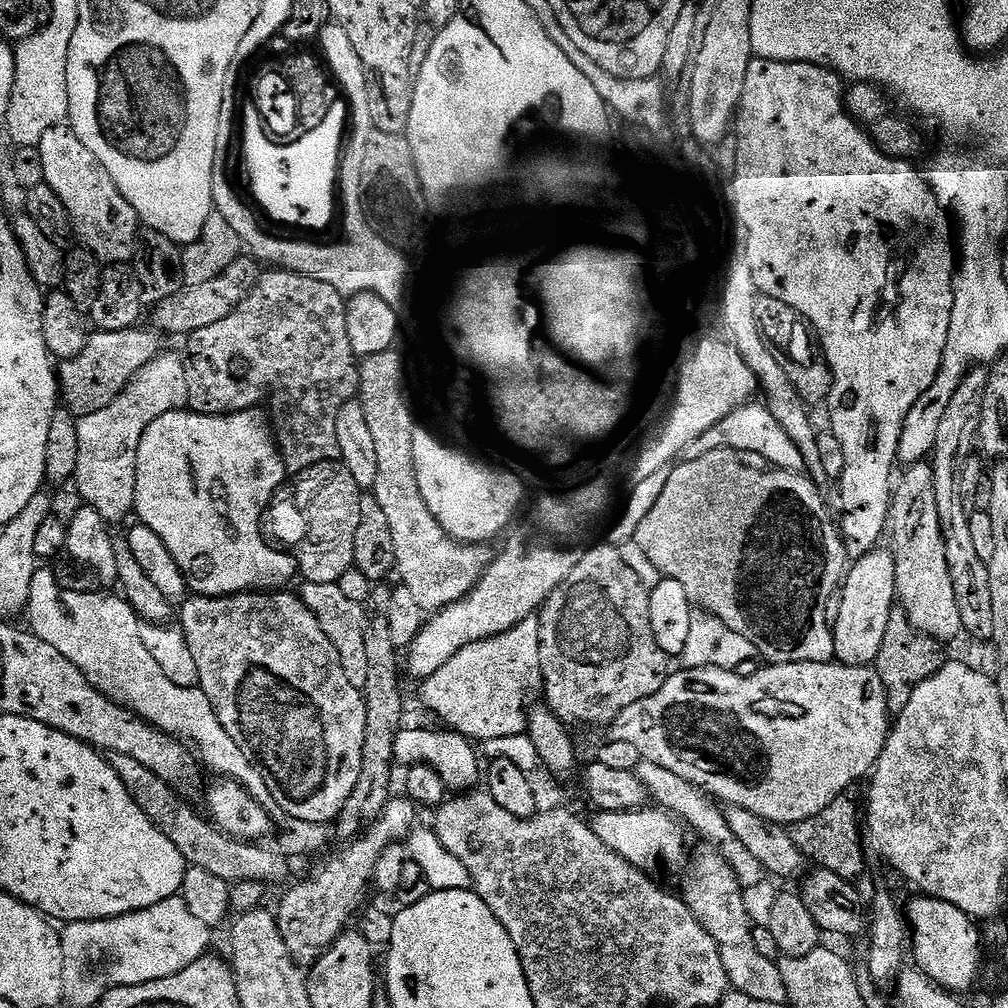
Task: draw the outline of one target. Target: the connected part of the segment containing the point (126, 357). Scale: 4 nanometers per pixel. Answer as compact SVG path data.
M137 326L126 330L114 330L113 332L93 331L86 342L86 350L78 354L78 358L70 358L63 361L58 368L58 396L63 407L67 408L73 416L79 418L86 414L98 414L98 410L106 410L118 394L122 394L130 386L130 382L144 367L158 355L161 355L161 333L151 327Z

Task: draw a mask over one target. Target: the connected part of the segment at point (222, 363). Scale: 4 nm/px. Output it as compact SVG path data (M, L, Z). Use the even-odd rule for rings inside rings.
M264 271L257 275L256 284L248 291L244 301L229 316L222 318L222 322L214 322L214 326L206 326L206 330L198 330L187 337L188 356L186 355L184 365L186 366L188 408L203 416L231 416L234 412L259 409L260 403L268 400L266 412L270 417L270 427L276 437L276 446L280 449L280 457L284 459L285 469L289 473L299 474L319 464L339 461L338 434L334 430L334 422L338 418L338 410L342 410L342 406L346 406L346 402L357 399L360 391L360 366L354 350L350 350L348 305L345 297L340 296L338 290L334 290L334 286L326 286L326 282L318 282L318 278L306 278L297 272Z

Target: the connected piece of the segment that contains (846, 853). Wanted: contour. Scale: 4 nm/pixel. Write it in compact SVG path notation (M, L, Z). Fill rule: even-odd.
M853 786L843 792L822 814L814 814L814 818L806 818L802 822L791 825L794 846L816 868L830 870L830 874L838 874L843 880L859 881L859 876L866 872L864 858L865 829L862 827L862 792ZM860 791L860 792L859 792ZM861 828L861 829L860 829Z

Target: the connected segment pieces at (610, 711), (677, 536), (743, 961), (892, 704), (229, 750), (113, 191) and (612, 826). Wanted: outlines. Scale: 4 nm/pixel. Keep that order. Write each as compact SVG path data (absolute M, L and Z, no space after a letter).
M600 542L588 549L582 562L578 562L578 566L574 566L572 573L556 587L554 594L550 594L550 598L538 613L540 618L540 666L538 672L539 675L544 675L544 696L548 699L545 701L552 713L569 726L593 724L594 727L600 728L603 724L604 727L612 725L618 718L618 714L622 714L628 706L634 706L634 702L642 702L642 698L650 698L666 683L670 675L670 667L668 668L670 657L663 652L661 646L658 646L654 627L651 625L651 591L643 584L642 578L626 564L619 547L615 543L607 543Z
M714 448L705 451L694 460L681 464L669 477L668 493L651 507L648 516L639 523L638 541L649 555L650 562L657 567L664 578L680 582L686 588L686 593L689 594L690 600L697 609L722 618L722 622L726 622L730 630L742 634L742 638L750 638L750 642L754 642L757 653L768 664L797 664L798 662L831 664L836 660L836 643L832 633L833 626L827 622L826 606L829 605L830 598L834 598L841 591L846 579L846 569L850 564L841 529L837 525L836 528L832 525L832 516L824 505L823 494L820 493L823 491L815 480L800 472L765 470L763 467L755 468L747 462L752 463L733 448Z
M704 846L696 857L691 857L684 876L684 905L692 911L694 918L714 938L718 954L722 954L722 966L726 966L726 978L735 991L746 994L758 1002L770 1002L773 1006L788 1004L786 982L782 982L779 963L763 956L754 946L753 923L746 910L745 888L735 876L730 862L716 849Z
M893 608L886 638L882 642L882 650L878 650L874 665L877 674L882 678L882 686L886 686L888 691L889 713L899 714L903 711L906 702L910 702L910 694L914 694L914 690L918 690L918 686L922 686L926 678L938 674L938 670L944 667L944 648L945 645L941 641L918 631L903 608Z
M37 567L34 582L30 582L30 598L26 609L30 631L42 642L54 646L58 654L70 658L98 691L117 704L135 712L141 720L159 728L167 736L174 736L194 746L203 767L217 772L217 777L231 778L251 794L263 808L273 807L270 790L262 782L262 774L254 770L250 758L238 750L234 738L222 730L210 698L197 686L183 688L166 678L154 657L142 643L142 620L119 595L64 592L55 581L53 569Z
M67 123L54 126L42 134L42 142L38 145L42 154L42 174L44 183L62 198L62 206L66 206L66 214L70 214L70 222L75 239L87 248L101 265L124 266L136 253L136 241L142 231L140 217L134 206L118 190L114 178L106 174L106 166L86 150L86 146Z
M649 806L638 812L602 812L595 818L597 820L593 819L591 825L598 838L636 868L653 870L660 863L683 865L689 855L688 840L684 837L685 825L659 807Z

